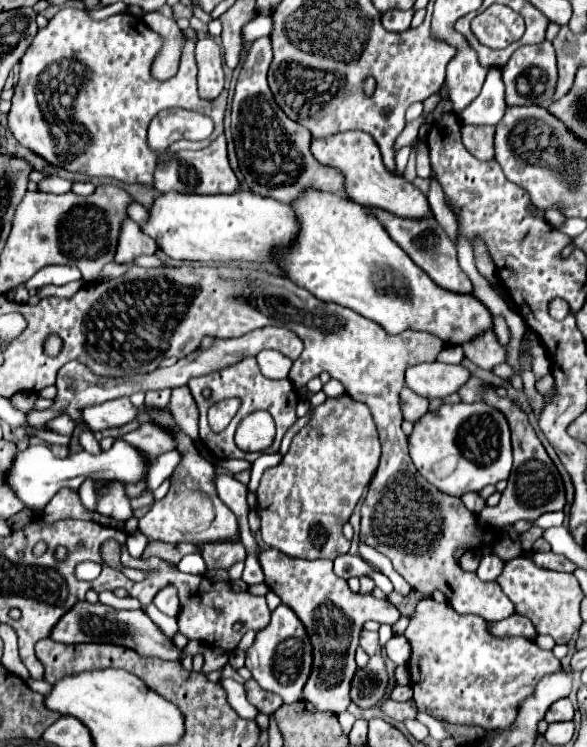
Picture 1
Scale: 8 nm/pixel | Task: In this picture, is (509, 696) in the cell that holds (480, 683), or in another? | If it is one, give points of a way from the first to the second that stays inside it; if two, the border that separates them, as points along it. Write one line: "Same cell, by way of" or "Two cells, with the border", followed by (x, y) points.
Same cell, by way of (486, 704)

